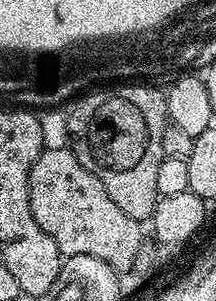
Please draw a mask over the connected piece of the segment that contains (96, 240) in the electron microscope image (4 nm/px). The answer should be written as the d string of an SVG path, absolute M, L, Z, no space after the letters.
M72 149L42 150L29 173L31 216L55 240L62 255L95 256L111 269L132 271L142 255L142 223L122 212L107 196L107 188L74 156Z

